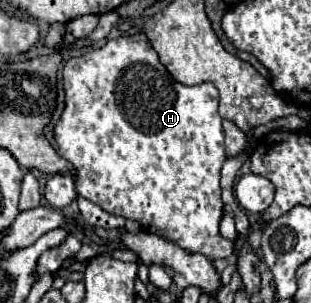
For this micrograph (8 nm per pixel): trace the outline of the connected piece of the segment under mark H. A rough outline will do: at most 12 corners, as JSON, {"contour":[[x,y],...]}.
{"contour":[[145,33],[63,69],[77,193],[225,259],[219,91]]}

